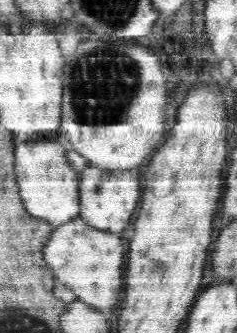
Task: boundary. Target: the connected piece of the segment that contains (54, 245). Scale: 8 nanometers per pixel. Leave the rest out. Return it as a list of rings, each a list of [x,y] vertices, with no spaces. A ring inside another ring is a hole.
[[[80,217],[54,231],[44,251],[47,265],[55,271],[61,283],[75,292],[80,302],[101,313],[111,313],[119,305],[123,287],[126,287],[122,235],[96,230]]]

